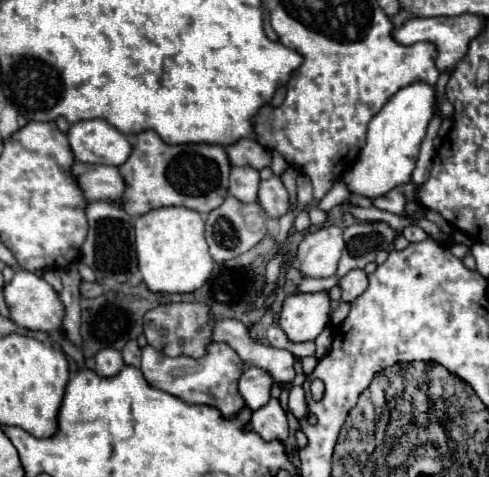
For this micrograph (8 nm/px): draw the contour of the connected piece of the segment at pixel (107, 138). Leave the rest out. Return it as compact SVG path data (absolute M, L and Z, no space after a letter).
M84 120L70 126L68 140L78 162L122 166L130 156L130 140L106 120Z

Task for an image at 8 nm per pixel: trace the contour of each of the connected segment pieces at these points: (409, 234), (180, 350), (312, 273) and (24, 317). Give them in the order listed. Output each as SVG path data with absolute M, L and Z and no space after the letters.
M416 224L406 226L406 228L402 230L402 234L404 234L404 238L406 238L408 242L420 242L420 240L426 240L426 238L428 238L428 234L426 234L420 226L416 226Z
M176 302L176 304L162 304L144 314L144 336L152 348L162 352L164 356L194 356L200 358L206 354L206 346L212 342L210 334L212 328L208 322L212 316L208 314L208 306L196 302Z
M324 226L312 234L306 234L296 254L300 272L310 278L334 276L342 250L344 238L342 228L338 226Z
M28 270L14 272L12 280L4 286L4 298L6 298L8 310L10 310L10 318L18 326L24 326L28 330L52 332L52 330L58 330L62 324L64 308L62 308L58 294L54 292L54 288L44 278L36 276L34 272L28 272Z

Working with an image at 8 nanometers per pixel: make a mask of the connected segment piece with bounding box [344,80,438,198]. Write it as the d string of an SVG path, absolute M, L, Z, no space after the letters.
M418 80L410 86L400 88L384 104L384 108L368 124L368 138L366 138L364 150L360 152L352 170L348 170L344 176L346 186L354 194L360 194L366 198L376 198L400 184L410 182L412 170L418 160L420 142L424 140L426 128L436 114L436 102L438 102L436 88Z

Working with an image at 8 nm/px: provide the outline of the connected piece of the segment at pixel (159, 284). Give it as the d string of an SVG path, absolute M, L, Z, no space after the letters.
M158 208L150 210L136 218L136 254L138 254L138 268L142 272L142 278L146 286L152 292L194 292L198 290L212 274L214 260L210 258L206 238L204 238L204 220L196 210L186 208Z

